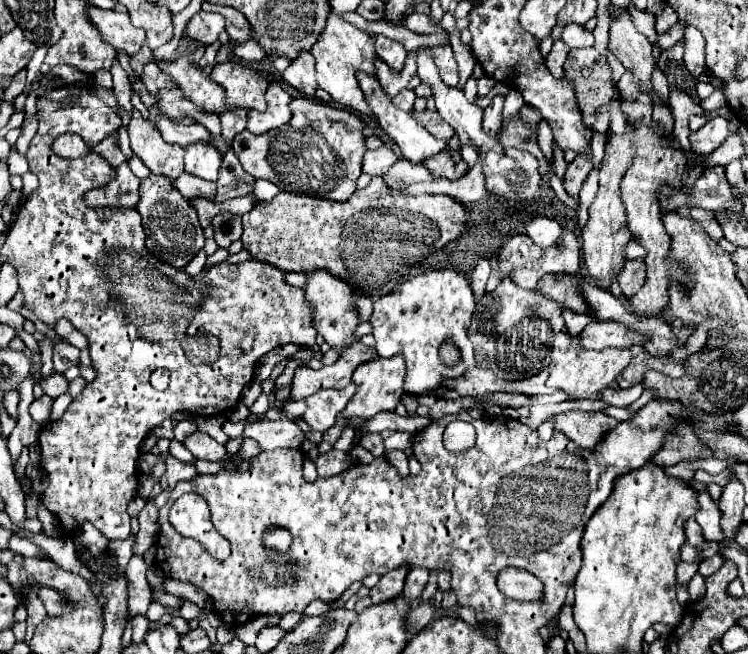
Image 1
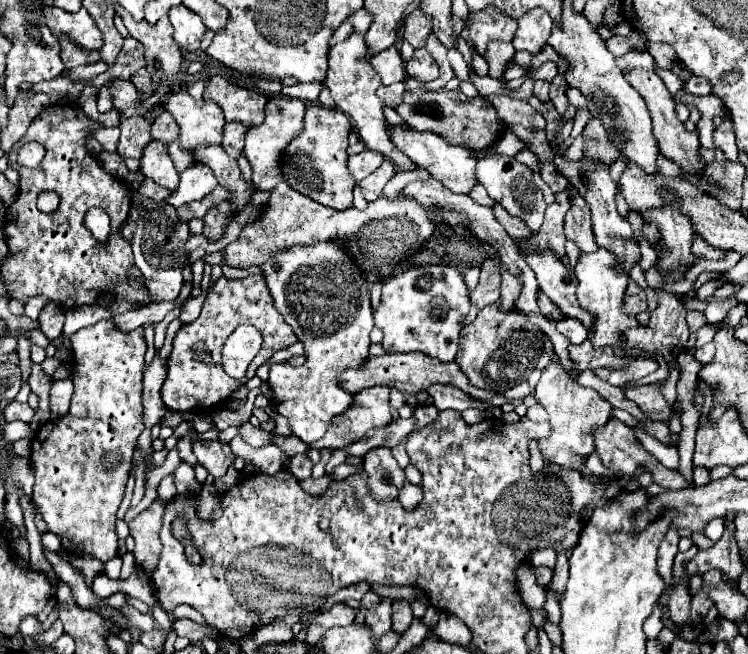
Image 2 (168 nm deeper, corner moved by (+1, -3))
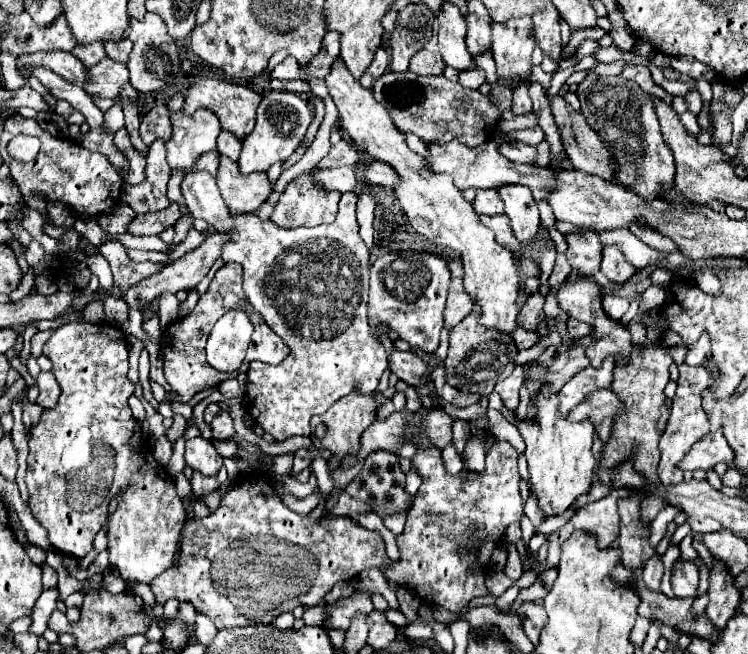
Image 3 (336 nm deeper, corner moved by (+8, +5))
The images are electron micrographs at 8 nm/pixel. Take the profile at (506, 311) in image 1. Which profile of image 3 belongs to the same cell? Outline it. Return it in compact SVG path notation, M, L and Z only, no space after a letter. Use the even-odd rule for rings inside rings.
M479 312L465 316L453 330L449 338L449 354L445 358L447 382L463 392L473 392L487 396L493 392L499 380L505 380L515 370L515 358L519 354L511 334L503 334L497 328L485 328L479 324Z

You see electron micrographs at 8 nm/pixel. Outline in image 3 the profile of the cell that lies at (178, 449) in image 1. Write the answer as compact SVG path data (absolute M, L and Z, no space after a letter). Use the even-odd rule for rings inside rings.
M221 468L221 472L217 476L213 476L213 478L211 476L203 478L203 474L197 472L197 470L193 470L193 476L191 476L191 486L193 486L195 496L205 496L211 490L223 488L225 482L227 482L227 470L225 468Z

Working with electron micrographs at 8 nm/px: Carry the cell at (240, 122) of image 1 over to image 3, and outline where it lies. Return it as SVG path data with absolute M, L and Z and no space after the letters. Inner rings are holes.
M221 132L219 138L217 138L217 152L231 158L231 160L237 160L239 158L239 152L241 152L241 140L235 138L233 132Z

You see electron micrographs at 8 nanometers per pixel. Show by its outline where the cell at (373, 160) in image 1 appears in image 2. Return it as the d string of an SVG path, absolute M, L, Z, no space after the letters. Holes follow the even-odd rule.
M364 150L364 152L348 158L348 170L354 180L362 180L362 178L370 176L382 162L384 162L384 156L380 156L378 152Z

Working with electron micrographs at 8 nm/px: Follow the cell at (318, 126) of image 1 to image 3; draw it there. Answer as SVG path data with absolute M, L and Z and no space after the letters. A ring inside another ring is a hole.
M311 172L299 174L287 184L271 220L283 228L329 224L337 216L341 194L319 188Z

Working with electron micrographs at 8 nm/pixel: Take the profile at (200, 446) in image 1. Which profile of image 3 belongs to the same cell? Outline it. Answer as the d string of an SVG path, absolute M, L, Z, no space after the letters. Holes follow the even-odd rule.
M199 436L199 438L187 440L185 446L187 446L185 462L193 470L203 472L203 476L215 476L219 472L219 468L223 466L223 458L219 456L219 452L211 440Z

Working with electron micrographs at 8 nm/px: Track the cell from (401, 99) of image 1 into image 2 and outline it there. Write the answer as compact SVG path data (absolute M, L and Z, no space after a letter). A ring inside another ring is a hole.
M392 84L392 86L380 86L376 90L376 94L380 96L380 100L390 106L396 108L398 102L402 102L402 94L404 94L404 84Z

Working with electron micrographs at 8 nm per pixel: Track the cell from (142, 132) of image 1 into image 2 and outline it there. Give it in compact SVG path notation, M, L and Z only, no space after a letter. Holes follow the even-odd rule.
M150 142L144 148L144 154L140 158L140 172L148 178L152 178L156 184L176 190L178 188L178 172L174 168L174 162L168 154L168 146L160 142Z

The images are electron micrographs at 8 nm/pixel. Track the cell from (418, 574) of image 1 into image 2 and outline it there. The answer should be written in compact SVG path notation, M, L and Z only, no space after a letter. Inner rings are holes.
M392 602L392 630L396 634L404 634L412 624L412 610L408 602Z

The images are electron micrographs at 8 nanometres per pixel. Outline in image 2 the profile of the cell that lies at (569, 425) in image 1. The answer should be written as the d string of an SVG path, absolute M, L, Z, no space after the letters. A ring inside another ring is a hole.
M616 418L608 420L606 426L602 426L602 428L598 428L598 430L594 432L594 442L596 442L596 452L598 452L600 458L602 458L602 464L604 464L608 470L616 472L616 474L622 474L622 476L634 476L634 474L636 474L636 468L642 466L644 472L654 474L652 480L654 480L658 486L666 488L666 490L682 490L682 488L690 488L690 484L682 478L680 472L668 470L666 466L662 466L648 450L644 450L644 446L640 444L640 440L634 436L634 430L632 430L630 426L626 426L624 422L616 420Z

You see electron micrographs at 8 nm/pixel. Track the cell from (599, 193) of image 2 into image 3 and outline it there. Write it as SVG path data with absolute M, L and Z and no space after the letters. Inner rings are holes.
M603 246L603 260L601 260L601 272L611 280L611 282L625 282L629 276L635 274L635 266L629 264L621 252L619 246Z

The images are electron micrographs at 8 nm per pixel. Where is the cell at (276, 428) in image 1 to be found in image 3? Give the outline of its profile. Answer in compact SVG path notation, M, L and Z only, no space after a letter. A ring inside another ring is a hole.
M223 410L219 416L215 416L215 420L211 422L211 428L213 428L213 436L217 440L225 440L225 438L231 438L235 434L233 418L229 416L227 410Z

